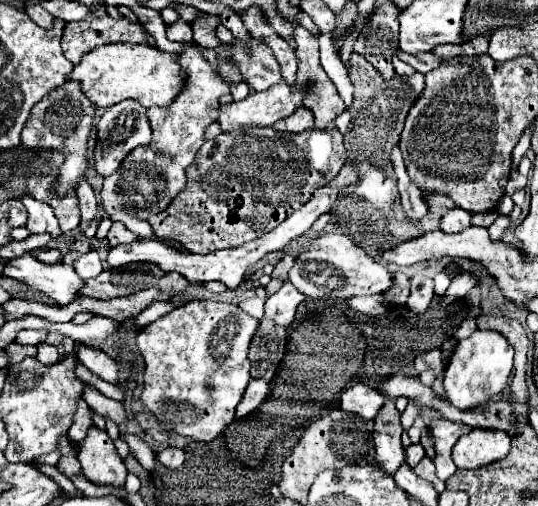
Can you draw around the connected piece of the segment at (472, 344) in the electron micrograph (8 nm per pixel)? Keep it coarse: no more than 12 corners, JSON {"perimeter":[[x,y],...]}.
{"perimeter":[[495,330],[459,340],[445,398],[467,410],[499,394],[513,346]]}

